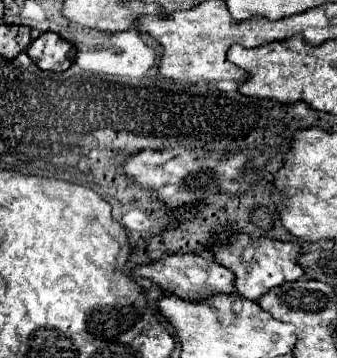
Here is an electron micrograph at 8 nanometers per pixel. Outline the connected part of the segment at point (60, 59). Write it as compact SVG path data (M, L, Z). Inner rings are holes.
M47 32L41 34L37 40L33 40L27 48L27 56L41 68L51 72L63 72L67 70L75 60L77 48L61 38L59 34Z

